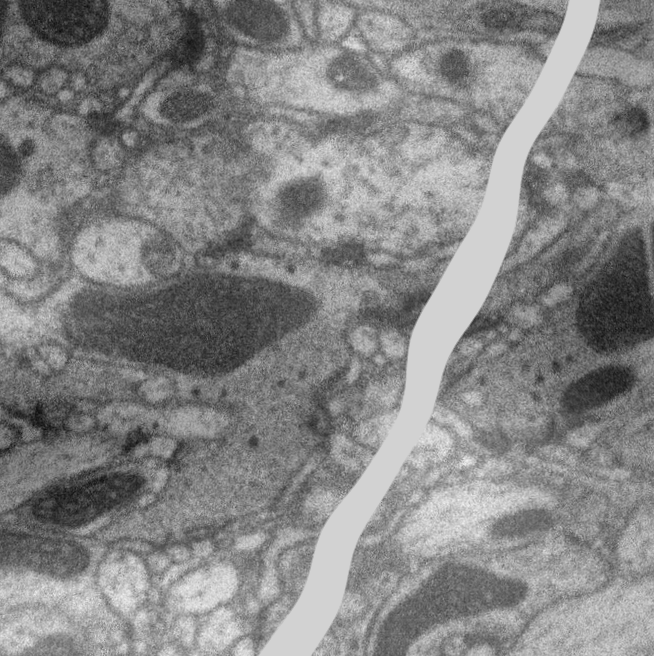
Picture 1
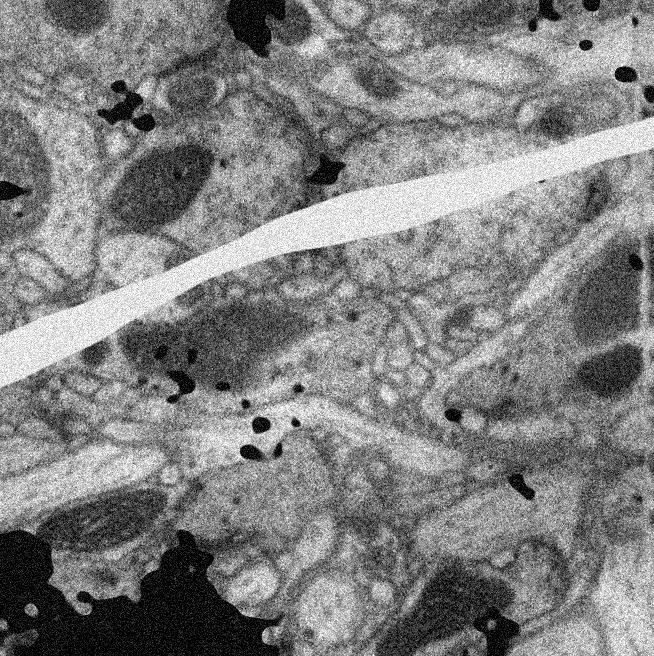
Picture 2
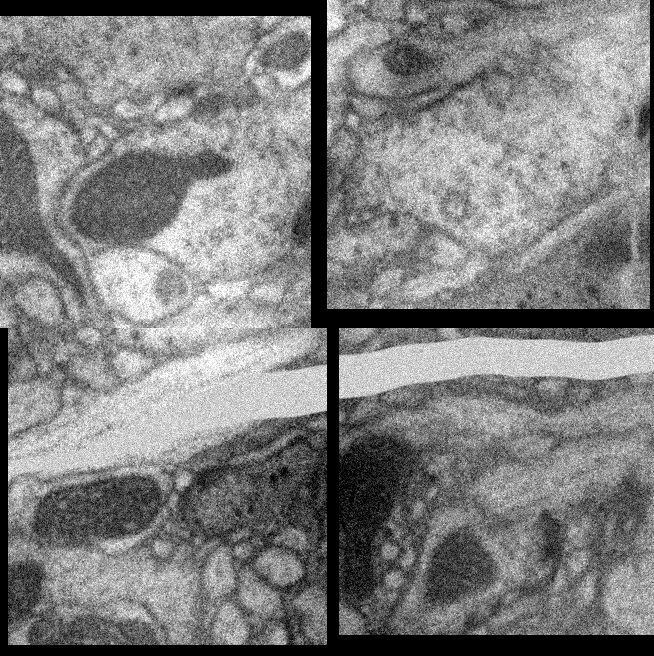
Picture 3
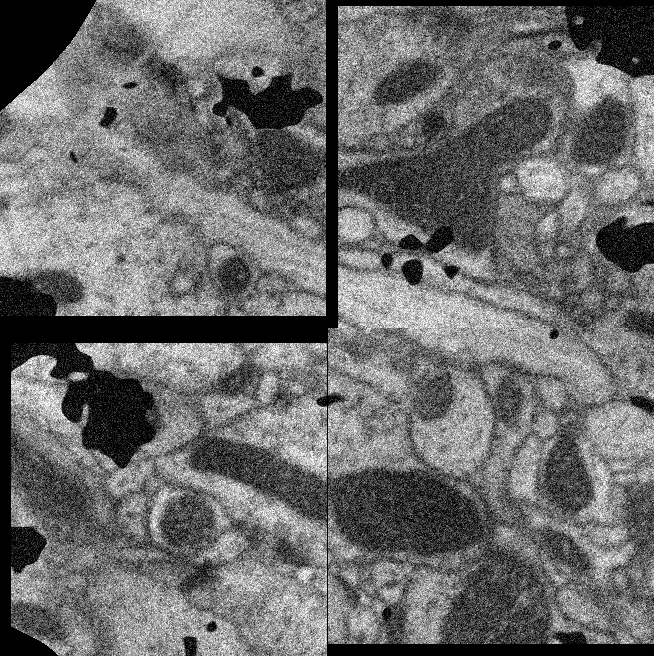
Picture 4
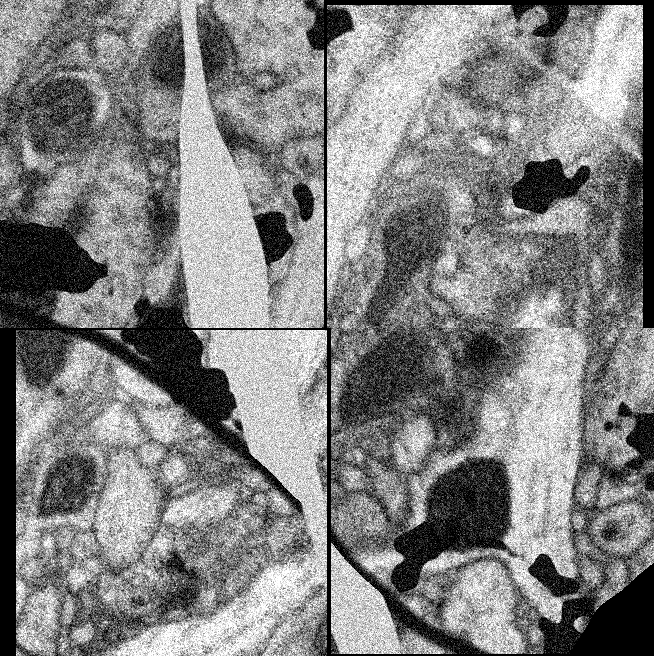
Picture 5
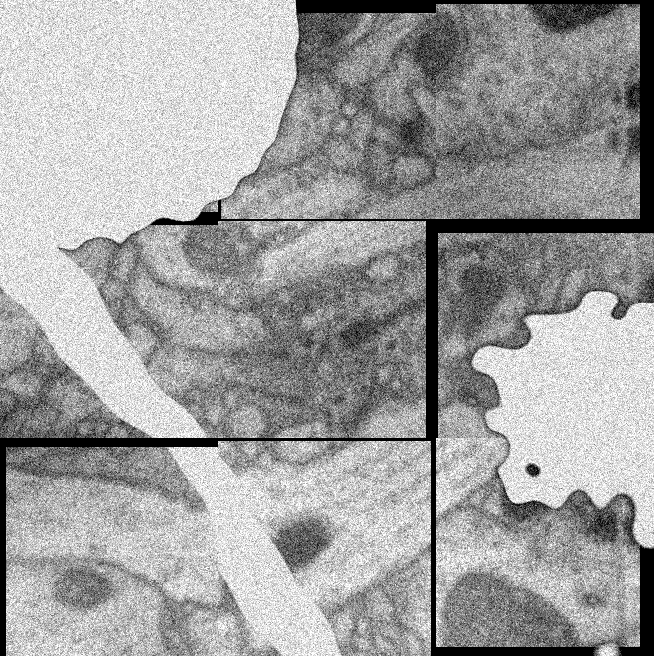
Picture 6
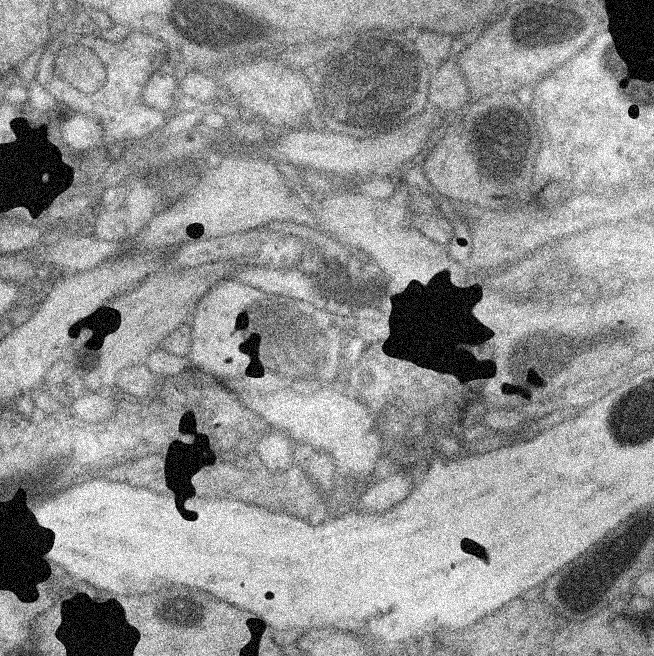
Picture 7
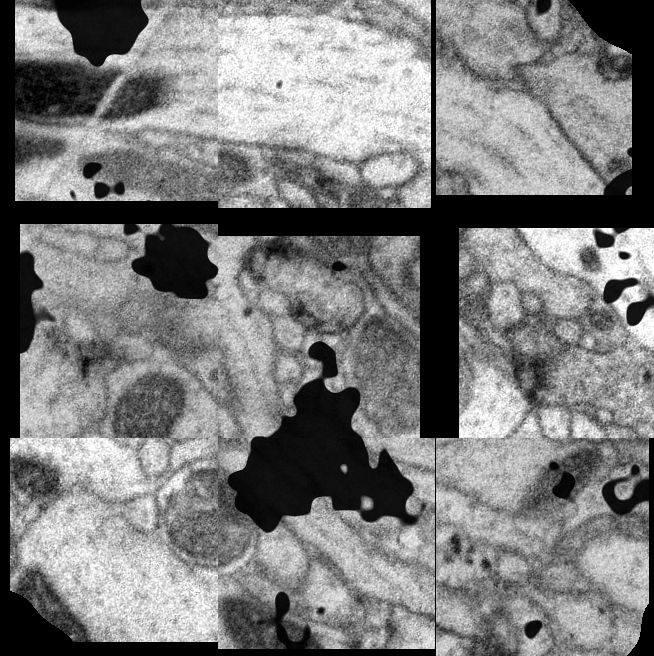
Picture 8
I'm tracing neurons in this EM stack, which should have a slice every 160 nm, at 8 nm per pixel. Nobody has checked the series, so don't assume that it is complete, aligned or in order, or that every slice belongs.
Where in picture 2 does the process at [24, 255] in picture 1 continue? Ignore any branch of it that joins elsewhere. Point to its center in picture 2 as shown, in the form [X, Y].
[34, 265]

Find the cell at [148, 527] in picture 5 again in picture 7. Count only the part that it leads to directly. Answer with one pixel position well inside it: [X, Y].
[162, 304]

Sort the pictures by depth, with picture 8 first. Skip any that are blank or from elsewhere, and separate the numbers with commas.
8, 7, 6, 5, 4, 3, 2, 1

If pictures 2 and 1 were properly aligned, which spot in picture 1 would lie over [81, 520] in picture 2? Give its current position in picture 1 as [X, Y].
[59, 498]

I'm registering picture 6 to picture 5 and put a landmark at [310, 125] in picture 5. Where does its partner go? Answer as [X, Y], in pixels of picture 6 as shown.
[439, 159]

